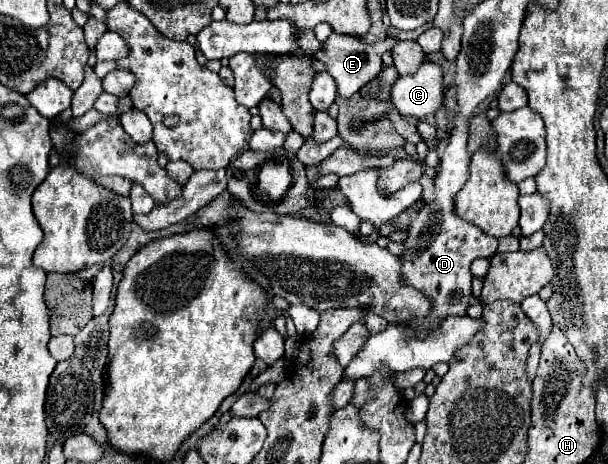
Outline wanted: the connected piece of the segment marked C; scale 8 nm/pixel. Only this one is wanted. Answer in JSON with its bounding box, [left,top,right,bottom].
[392,62,442,118]

